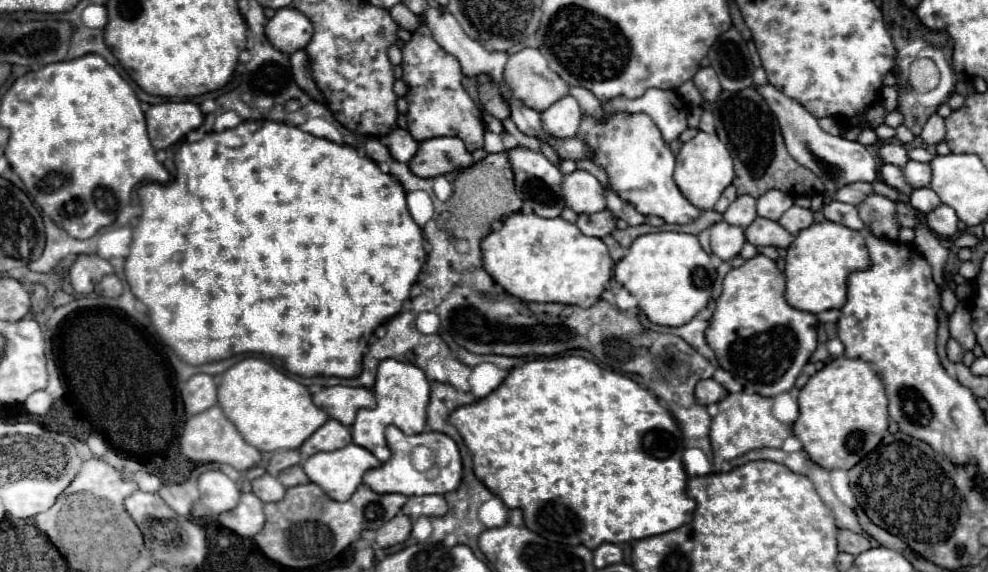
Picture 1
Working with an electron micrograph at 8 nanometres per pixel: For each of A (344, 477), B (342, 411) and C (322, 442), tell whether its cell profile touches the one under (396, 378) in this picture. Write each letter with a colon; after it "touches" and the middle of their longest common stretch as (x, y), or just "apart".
A: touches (369, 451)
B: touches (366, 408)
C: touches (351, 434)

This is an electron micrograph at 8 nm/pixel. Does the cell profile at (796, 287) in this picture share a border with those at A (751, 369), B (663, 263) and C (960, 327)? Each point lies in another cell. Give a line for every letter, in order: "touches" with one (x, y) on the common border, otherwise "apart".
A: touches (789, 303)
B: apart
C: apart

